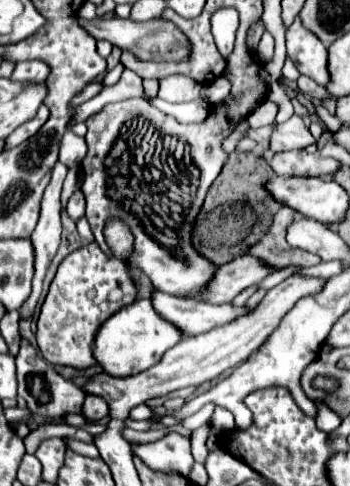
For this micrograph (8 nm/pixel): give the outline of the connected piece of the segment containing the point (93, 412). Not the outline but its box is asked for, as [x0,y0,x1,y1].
[83,395,109,421]

